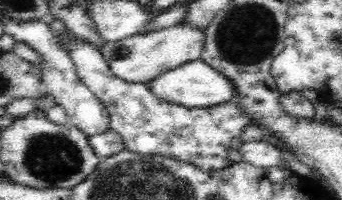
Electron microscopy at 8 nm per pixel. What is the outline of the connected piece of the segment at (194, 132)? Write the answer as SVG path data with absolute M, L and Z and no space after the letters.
M77 36L73 39L71 50L68 53L79 79L103 103L105 112L109 115L109 128L121 136L123 148L129 152L140 153L143 156L171 157L177 161L183 161L183 163L191 162L197 168L220 171L233 163L228 151L231 150L231 140L239 137L245 126L256 123L239 105L231 102L216 104L209 108L185 108L181 105L174 105L172 102L162 101L151 92L148 84L131 84L116 78L109 70L108 61L104 59L100 48L87 42L84 38Z

